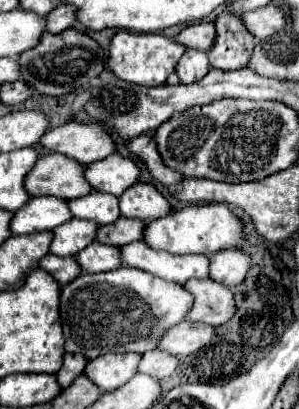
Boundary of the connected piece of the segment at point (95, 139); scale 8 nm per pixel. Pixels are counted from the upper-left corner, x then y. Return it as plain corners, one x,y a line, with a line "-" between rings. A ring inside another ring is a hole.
65,123
49,129
41,137
41,145
53,153
75,159
81,165
89,165
113,153
113,141
109,133
97,123

